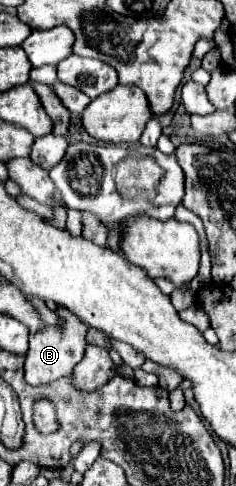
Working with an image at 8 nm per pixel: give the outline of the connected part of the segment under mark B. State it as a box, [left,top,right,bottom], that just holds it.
[25,306,87,386]

